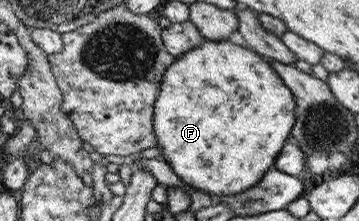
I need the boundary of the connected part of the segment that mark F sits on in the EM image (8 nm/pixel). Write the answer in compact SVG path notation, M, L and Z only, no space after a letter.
M237 37L214 41L213 39L205 40L199 43L197 47L187 51L184 55L177 58L171 70L167 71L167 78L163 78L163 94L159 94L159 106L154 106L155 130L159 130L159 145L163 151L165 161L173 167L175 174L179 175L183 183L203 192L217 196L235 195L235 193L245 193L254 188L263 176L266 176L267 169L274 166L279 153L282 153L283 146L292 134L291 128L294 128L297 120L297 100L294 94L285 83L282 82L278 71L274 69L269 61L265 62L259 53L256 53L249 46L241 42Z

